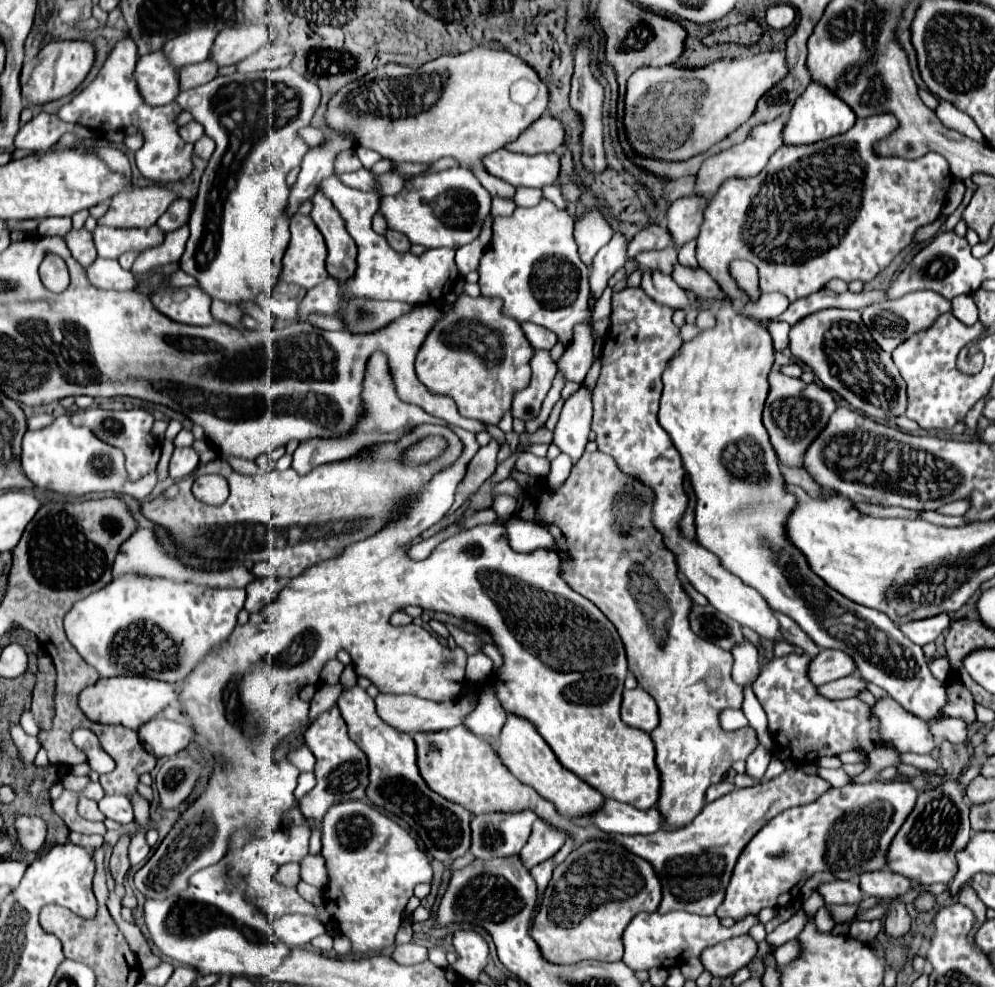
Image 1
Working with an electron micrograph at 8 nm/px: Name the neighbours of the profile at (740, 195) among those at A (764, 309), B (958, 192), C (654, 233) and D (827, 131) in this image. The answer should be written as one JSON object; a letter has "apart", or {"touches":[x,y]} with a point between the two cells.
{"A":{"touches":[772,292]},"B":{"touches":[947,195]},"C":"apart","D":{"touches":[823,139]}}

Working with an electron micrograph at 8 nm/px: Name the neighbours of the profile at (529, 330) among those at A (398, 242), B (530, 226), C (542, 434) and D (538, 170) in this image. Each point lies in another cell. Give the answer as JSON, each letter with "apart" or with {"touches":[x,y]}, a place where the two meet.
{"A":"apart","B":{"touches":[542,326]},"C":"apart","D":"apart"}

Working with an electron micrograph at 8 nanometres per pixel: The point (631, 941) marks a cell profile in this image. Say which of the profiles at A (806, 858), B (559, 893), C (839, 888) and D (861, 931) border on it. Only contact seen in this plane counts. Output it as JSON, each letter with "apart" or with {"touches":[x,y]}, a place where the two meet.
{"A":{"touches":[745,917]},"B":{"touches":[627,925]},"C":"apart","D":"apart"}

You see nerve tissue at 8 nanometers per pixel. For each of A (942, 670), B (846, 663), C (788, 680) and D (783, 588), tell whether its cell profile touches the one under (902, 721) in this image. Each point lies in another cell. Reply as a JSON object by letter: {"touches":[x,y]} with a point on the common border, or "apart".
{"A":"apart","B":"apart","C":{"touches":[879,723]},"D":{"touches":[907,710]}}

